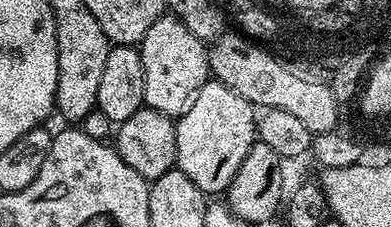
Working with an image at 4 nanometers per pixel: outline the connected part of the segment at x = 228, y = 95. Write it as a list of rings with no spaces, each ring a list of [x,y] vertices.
[[[209,81],[197,93],[193,109],[177,123],[178,170],[184,171],[202,191],[226,192],[237,177],[245,157],[257,139],[257,107],[228,83]]]

